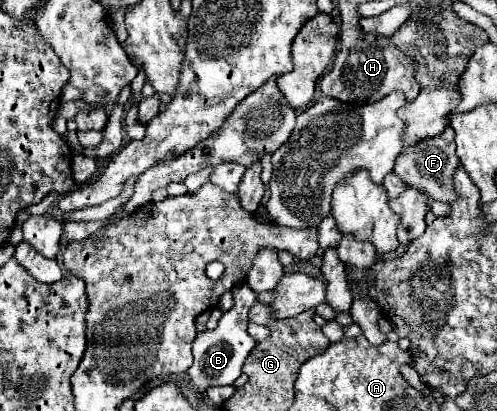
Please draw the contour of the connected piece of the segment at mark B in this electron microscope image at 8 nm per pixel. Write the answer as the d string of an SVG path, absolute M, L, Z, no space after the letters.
M247 282L237 284L231 292L235 298L235 306L223 314L223 318L219 320L219 326L215 330L197 334L197 338L193 342L195 360L193 360L193 366L187 370L187 376L189 376L189 388L195 394L205 394L209 386L233 384L241 376L241 368L243 368L249 352L255 348L255 340L247 332L247 324L249 324L247 314L257 296L253 290L249 290Z

